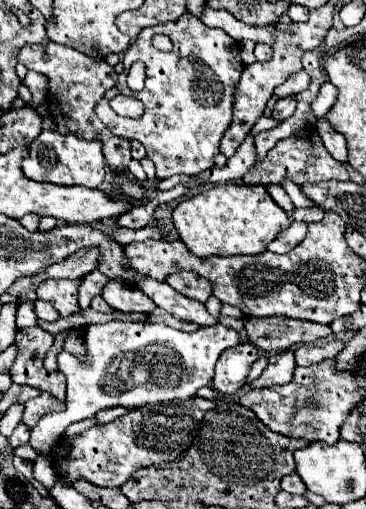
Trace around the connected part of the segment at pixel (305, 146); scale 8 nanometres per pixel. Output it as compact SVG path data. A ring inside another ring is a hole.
M311 126L285 140L279 140L269 150L269 154L261 162L255 162L251 166L251 170L243 176L245 184L263 184L263 186L283 184L285 180L291 180L297 186L303 186L303 184L317 184L321 180L349 180L349 172L347 172L345 164L331 158L331 154L325 150L315 126Z

